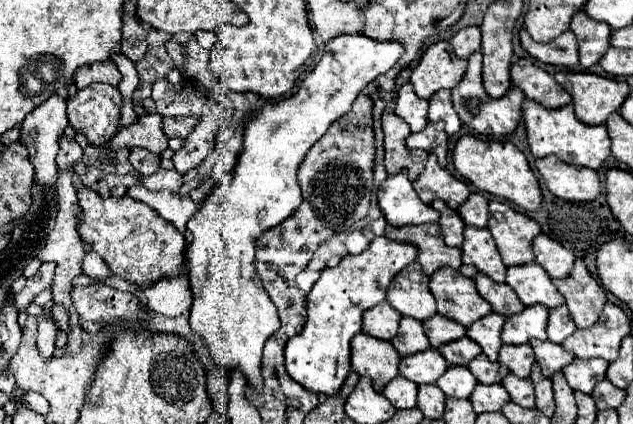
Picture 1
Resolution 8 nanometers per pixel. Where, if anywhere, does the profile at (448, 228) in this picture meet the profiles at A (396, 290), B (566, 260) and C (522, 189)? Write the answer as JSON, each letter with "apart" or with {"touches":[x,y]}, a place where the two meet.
{"A":"apart","B":"apart","C":"apart"}

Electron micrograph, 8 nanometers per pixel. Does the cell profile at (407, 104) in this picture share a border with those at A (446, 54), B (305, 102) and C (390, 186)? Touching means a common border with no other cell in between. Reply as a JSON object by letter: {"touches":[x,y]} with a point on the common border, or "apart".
{"A":{"touches":[416,93]},"B":"apart","C":"apart"}

